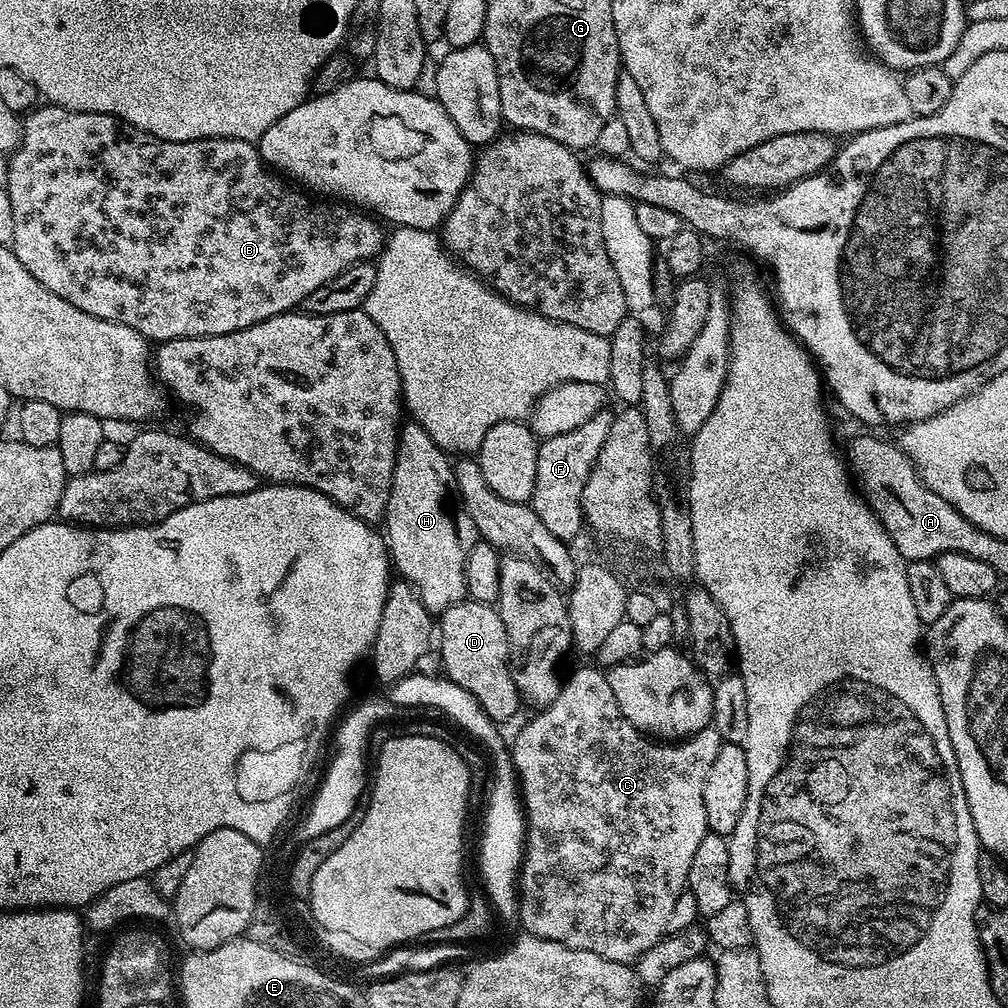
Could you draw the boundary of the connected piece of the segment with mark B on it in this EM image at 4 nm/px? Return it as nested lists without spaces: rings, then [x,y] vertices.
[[[45,103],[23,117],[20,143],[10,159],[6,181],[10,210],[14,214],[14,234],[10,247],[18,262],[22,262],[22,266],[26,266],[26,270],[30,270],[30,274],[34,274],[34,278],[46,286],[46,290],[58,294],[58,298],[66,298],[70,306],[86,314],[94,314],[94,318],[130,326],[152,342],[230,334],[246,330],[266,318],[299,309],[305,298],[318,290],[318,286],[326,286],[330,278],[338,278],[338,274],[350,266],[379,257],[384,250],[386,232],[380,229],[382,224],[379,219],[355,207],[340,202],[321,202],[297,190],[267,167],[257,145],[247,140],[163,140],[110,114],[66,110],[57,104]]]

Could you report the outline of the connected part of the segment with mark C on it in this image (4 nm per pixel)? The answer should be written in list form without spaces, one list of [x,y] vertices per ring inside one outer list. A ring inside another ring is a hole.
[[[591,667],[578,669],[569,680],[567,677],[560,685],[558,698],[554,698],[550,706],[539,709],[535,713],[536,717],[517,734],[516,741],[512,740],[510,744],[513,766],[519,779],[519,791],[522,793],[523,810],[526,813],[526,843],[518,877],[518,920],[520,924],[524,923],[523,931],[527,935],[553,940],[574,950],[590,950],[590,954],[610,958],[610,962],[635,965],[636,959],[646,954],[650,946],[664,939],[674,902],[678,902],[678,898],[687,889],[690,862],[694,862],[694,854],[698,851],[702,838],[709,832],[704,791],[708,771],[714,758],[718,758],[722,741],[718,730],[711,726],[679,742],[657,742],[645,736],[624,717],[622,710],[618,710],[618,702],[614,698],[614,690],[610,690],[607,675],[599,667]]]

